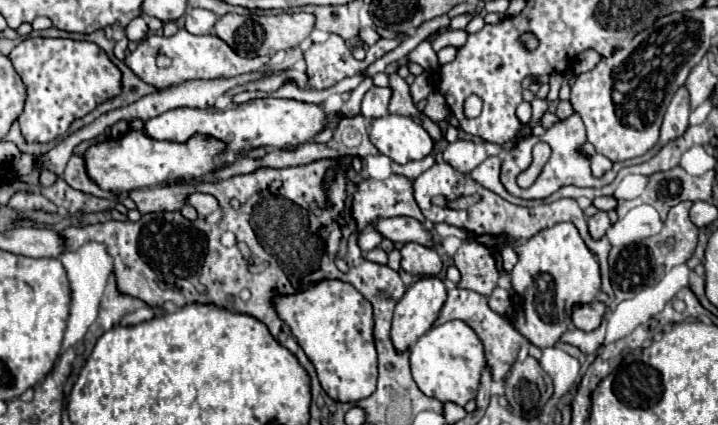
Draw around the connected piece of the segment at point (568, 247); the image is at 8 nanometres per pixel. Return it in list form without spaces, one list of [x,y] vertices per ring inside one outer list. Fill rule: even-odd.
[[[560,222],[538,232],[528,242],[522,242],[518,246],[518,264],[512,270],[512,290],[518,296],[518,316],[512,318],[514,328],[534,346],[548,348],[554,346],[562,338],[562,334],[572,326],[570,306],[574,306],[574,302],[596,300],[600,292],[600,266],[596,262],[596,256],[586,248],[576,226],[570,222]]]

